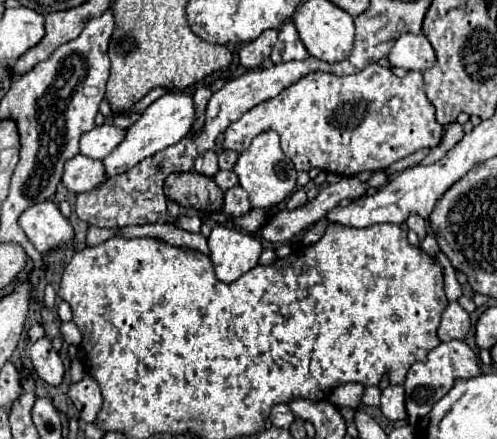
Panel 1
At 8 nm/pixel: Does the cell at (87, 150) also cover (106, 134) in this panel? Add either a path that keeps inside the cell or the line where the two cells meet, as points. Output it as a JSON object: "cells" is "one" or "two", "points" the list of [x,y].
{"cells":"one","points":[[93,137]]}

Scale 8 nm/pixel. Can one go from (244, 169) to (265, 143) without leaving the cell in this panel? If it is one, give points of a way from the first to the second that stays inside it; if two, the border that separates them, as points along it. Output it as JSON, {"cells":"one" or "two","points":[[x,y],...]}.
{"cells":"one","points":[[251,154]]}

